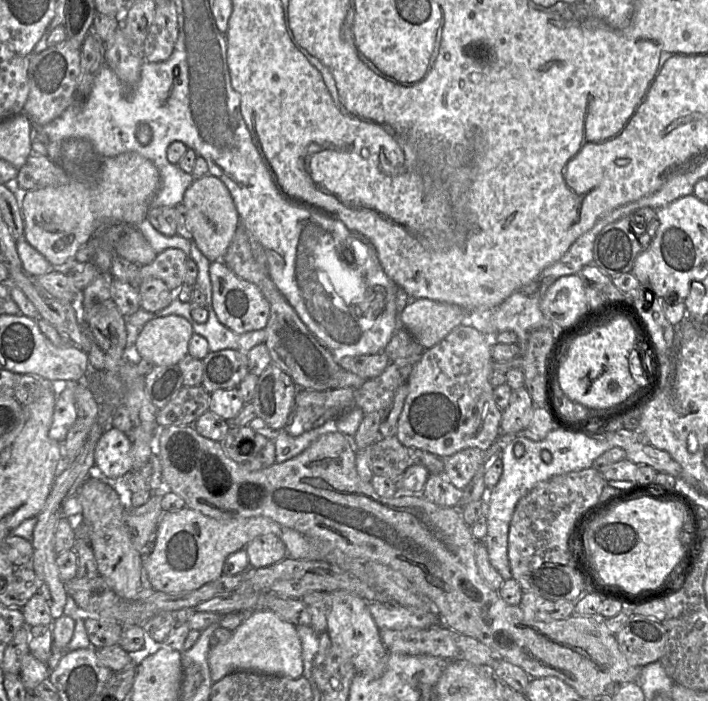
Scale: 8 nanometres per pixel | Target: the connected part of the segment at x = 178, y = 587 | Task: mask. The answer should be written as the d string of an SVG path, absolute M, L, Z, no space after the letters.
M183 508L174 512L164 512L156 527L155 543L151 552L143 556L143 572L145 583L155 591L166 594L178 594L201 588L207 583L215 581L223 575L226 559L238 550L245 549L248 543L256 537L273 534L279 537L286 547L286 558L295 560L320 560L318 549L312 542L299 532L285 527L267 517L239 518L219 520L208 517L190 508Z

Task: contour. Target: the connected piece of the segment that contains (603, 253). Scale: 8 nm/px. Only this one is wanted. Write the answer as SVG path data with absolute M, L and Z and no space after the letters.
M657 212L636 221L631 221L633 217L634 213L605 226L594 242L594 264L611 278L632 271L637 256L648 248L659 227Z

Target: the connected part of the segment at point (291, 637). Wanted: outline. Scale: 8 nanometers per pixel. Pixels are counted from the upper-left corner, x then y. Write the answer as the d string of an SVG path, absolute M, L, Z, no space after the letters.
M253 610L233 631L232 638L211 647L208 655L211 679L215 683L236 671L251 671L292 679L303 676L302 644L296 626L270 610Z

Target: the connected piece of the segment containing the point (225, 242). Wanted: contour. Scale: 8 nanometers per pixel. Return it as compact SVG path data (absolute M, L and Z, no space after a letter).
M205 175L191 183L184 193L182 203L187 210L192 240L198 249L210 262L222 260L240 225L238 211L226 185L213 175Z

